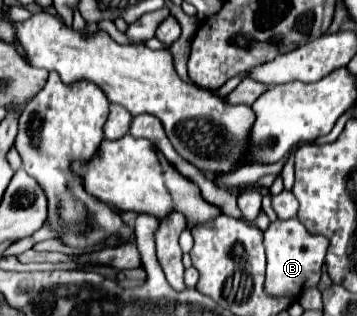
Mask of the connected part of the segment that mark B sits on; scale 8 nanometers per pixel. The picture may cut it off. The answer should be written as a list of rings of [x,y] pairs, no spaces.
[[[297,218],[277,220],[265,230],[265,250],[267,250],[267,278],[265,292],[275,298],[299,300],[305,290],[317,288],[321,280],[321,268],[325,264],[329,240],[321,234],[311,234]]]

